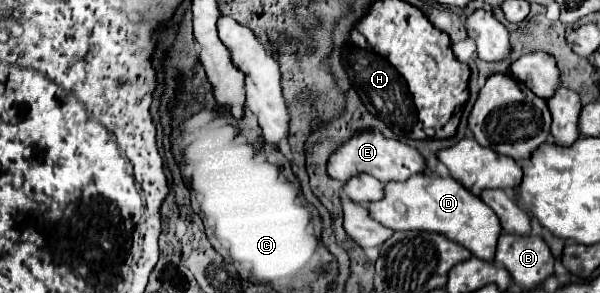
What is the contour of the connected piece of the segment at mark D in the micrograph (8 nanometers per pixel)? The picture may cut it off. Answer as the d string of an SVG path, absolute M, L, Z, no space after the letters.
M425 173L411 175L407 181L389 181L383 189L383 199L367 205L369 217L381 221L391 231L435 231L467 247L475 257L493 261L495 243L501 233L497 215L469 189L453 177L431 177Z

